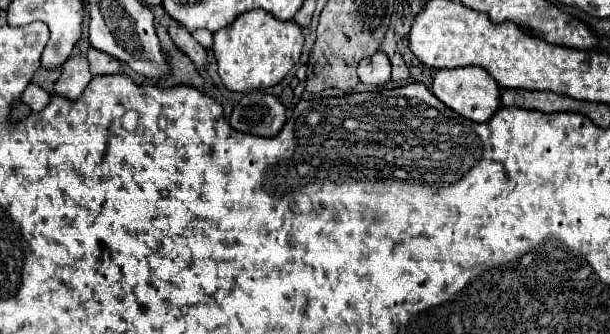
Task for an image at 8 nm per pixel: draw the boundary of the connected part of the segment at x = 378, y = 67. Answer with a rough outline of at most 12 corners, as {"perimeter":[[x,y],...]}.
{"perimeter":[[384,52],[368,56],[358,66],[364,84],[390,82],[390,60]]}

